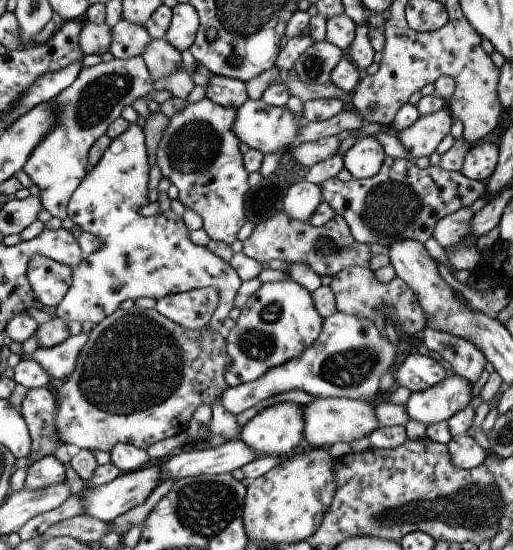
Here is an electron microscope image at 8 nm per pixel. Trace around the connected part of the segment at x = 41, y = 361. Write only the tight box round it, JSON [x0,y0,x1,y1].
[20,334,87,384]

